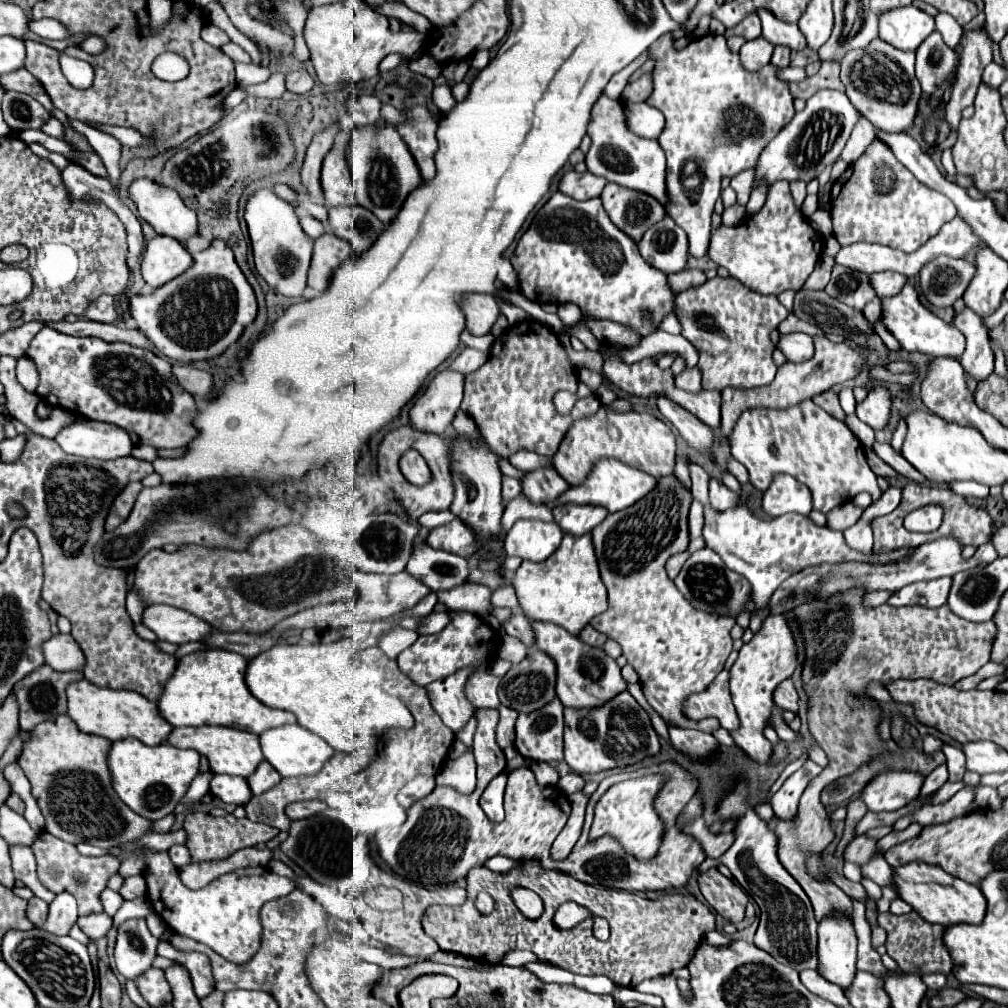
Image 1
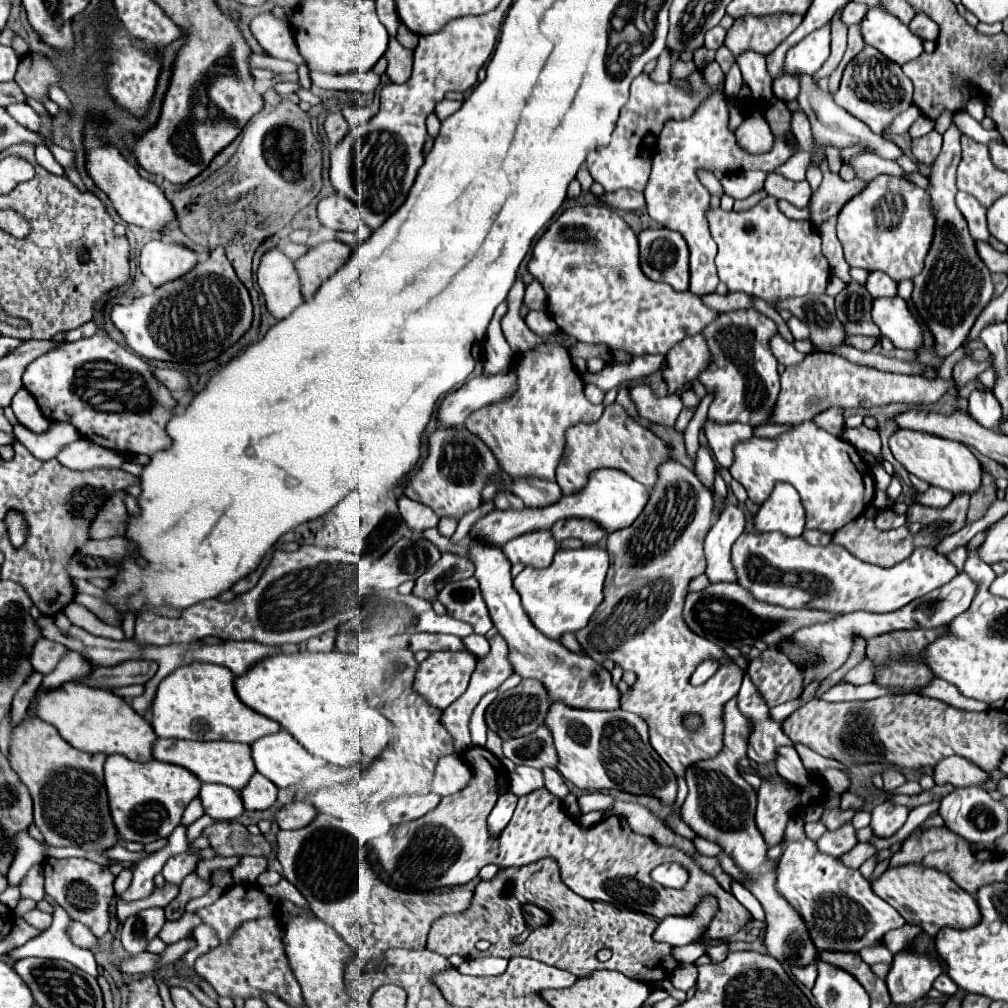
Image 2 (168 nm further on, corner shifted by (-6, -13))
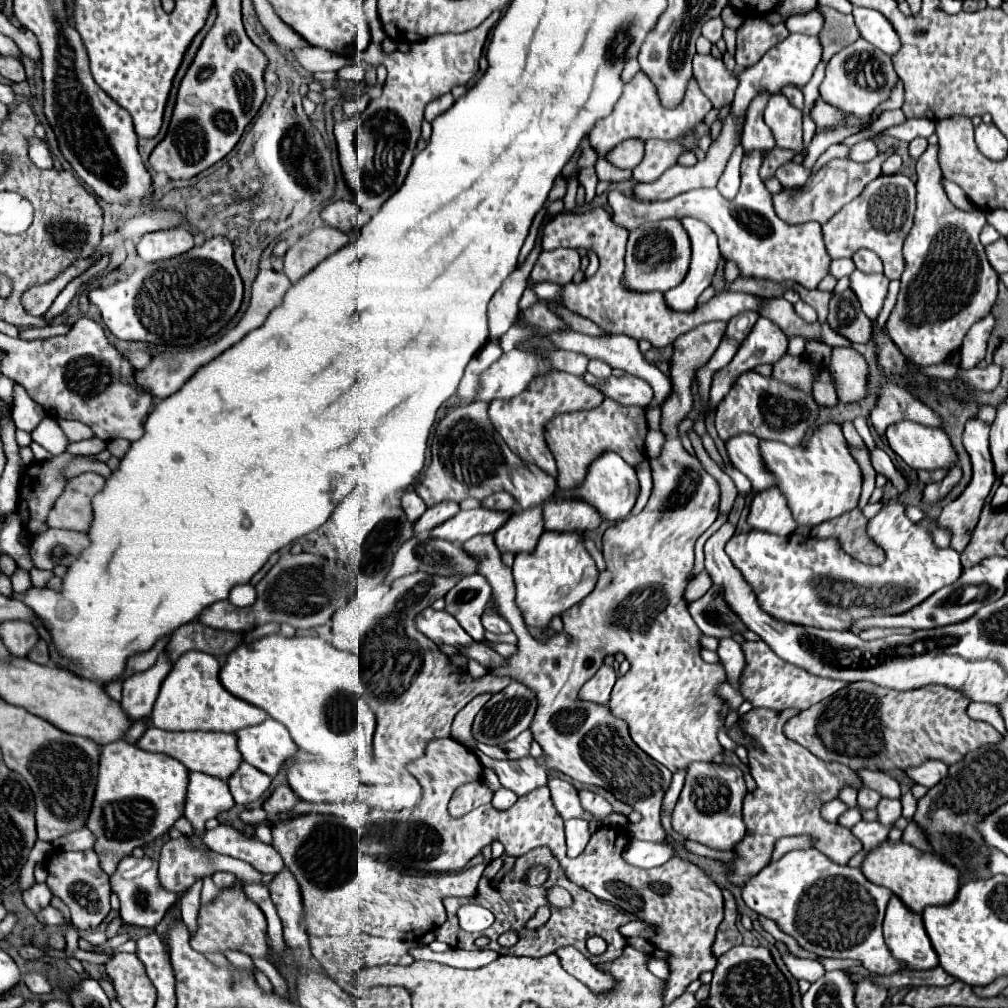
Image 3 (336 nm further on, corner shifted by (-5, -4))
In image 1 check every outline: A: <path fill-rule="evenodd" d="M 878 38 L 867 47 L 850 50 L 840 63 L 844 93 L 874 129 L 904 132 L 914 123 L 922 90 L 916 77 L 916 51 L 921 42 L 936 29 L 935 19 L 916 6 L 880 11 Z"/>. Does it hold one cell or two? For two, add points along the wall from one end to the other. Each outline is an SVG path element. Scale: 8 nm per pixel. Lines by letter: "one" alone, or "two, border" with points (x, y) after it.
A: two, border (878, 38), (899, 49), (915, 53)

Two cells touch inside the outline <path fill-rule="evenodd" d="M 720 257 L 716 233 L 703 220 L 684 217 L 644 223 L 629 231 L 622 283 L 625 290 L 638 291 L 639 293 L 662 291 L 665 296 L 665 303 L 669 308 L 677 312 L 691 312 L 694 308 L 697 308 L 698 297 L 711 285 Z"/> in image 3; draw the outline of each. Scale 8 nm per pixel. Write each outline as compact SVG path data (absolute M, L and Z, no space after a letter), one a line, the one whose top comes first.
M684 217L681 218L681 221L691 240L691 263L684 281L678 284L678 286L666 290L663 295L665 296L665 303L669 308L677 312L691 312L694 308L697 308L698 297L711 285L721 253L716 233L711 229L711 226L706 225L706 222L703 222L703 220L693 217Z
M669 218L655 223L644 223L629 231L622 283L625 290L639 293L654 293L655 291L664 293L684 281L690 263L691 240L681 219Z

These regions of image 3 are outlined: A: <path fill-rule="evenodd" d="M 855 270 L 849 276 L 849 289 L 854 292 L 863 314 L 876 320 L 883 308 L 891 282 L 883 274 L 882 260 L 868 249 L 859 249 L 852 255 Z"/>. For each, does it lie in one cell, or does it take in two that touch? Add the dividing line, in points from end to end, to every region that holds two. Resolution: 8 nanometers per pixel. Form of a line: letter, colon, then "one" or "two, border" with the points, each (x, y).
A: two, border (855, 269), (857, 268), (867, 273), (882, 273)

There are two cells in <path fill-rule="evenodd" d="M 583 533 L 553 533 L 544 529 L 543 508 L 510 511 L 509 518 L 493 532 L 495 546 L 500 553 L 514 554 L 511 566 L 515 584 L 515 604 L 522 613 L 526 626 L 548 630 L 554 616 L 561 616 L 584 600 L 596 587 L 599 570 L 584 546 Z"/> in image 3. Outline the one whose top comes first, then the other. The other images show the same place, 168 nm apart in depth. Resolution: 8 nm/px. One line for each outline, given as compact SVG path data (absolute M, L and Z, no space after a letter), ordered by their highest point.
M542 505L525 509L516 507L498 531L493 532L493 537L500 553L515 555L534 550L544 531Z
M545 530L538 545L529 553L521 552L515 554L513 565L511 566L513 581L515 584L515 604L522 613L523 621L526 626L532 629L548 630L549 624L554 616L561 616L572 606L578 605L578 602L584 600L586 596L592 593L596 587L599 577L599 570L596 568L590 552L584 546L583 533L553 533Z

